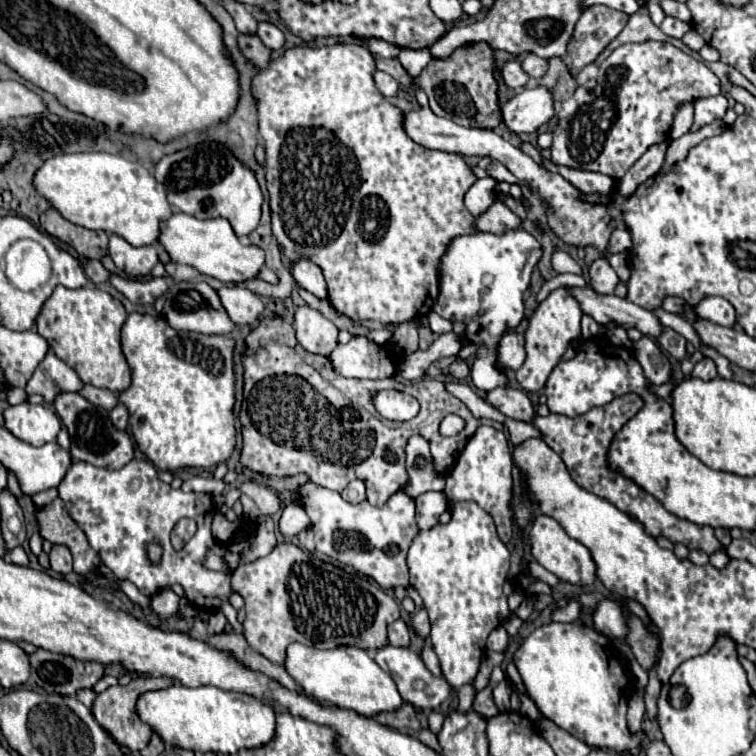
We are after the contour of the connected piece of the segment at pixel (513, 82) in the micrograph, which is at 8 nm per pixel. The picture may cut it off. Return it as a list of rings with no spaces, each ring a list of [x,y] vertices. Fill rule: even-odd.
[[[512,59],[512,61],[504,63],[504,67],[502,67],[502,81],[512,89],[520,89],[530,81],[530,77],[522,71],[520,63]]]

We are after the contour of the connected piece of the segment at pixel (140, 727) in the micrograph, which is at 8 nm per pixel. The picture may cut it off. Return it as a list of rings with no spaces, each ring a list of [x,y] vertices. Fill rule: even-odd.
[[[136,675],[128,685],[114,685],[110,689],[106,689],[104,693],[100,693],[96,697],[96,703],[92,705],[92,711],[96,707],[96,721],[122,745],[126,745],[128,749],[132,751],[142,751],[148,743],[150,743],[150,737],[152,737],[152,727],[148,723],[144,723],[138,713],[136,713],[136,703],[138,703],[138,697],[146,691],[160,691],[160,689],[168,689],[168,687],[174,687],[178,685],[176,679],[170,679],[170,677],[150,677],[150,675]]]

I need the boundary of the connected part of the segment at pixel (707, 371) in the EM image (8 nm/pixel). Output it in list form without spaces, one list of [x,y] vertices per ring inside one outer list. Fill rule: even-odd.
[[[704,357],[702,361],[698,361],[698,363],[694,365],[692,375],[694,375],[694,377],[700,377],[700,379],[704,379],[704,381],[708,381],[708,379],[712,379],[712,377],[718,377],[718,373],[716,373],[716,363],[714,363],[712,359]]]

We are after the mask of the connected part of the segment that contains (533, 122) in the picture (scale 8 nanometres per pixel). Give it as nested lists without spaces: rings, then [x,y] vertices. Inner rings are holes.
[[[524,87],[502,107],[502,121],[512,133],[534,133],[554,115],[548,89]]]

